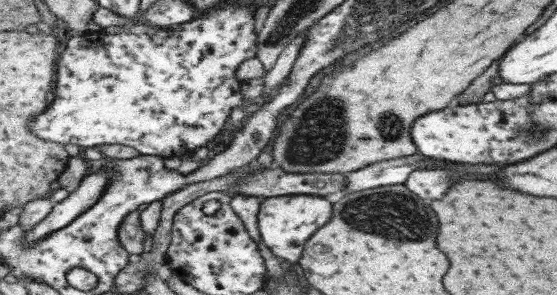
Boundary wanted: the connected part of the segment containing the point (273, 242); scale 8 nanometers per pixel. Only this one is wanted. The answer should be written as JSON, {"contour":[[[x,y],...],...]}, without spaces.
{"contour":[[[290,195],[267,197],[262,202],[259,213],[259,229],[263,242],[269,250],[285,262],[298,262],[300,260],[300,248],[326,226],[334,215],[334,203],[327,197],[320,195]]]}

